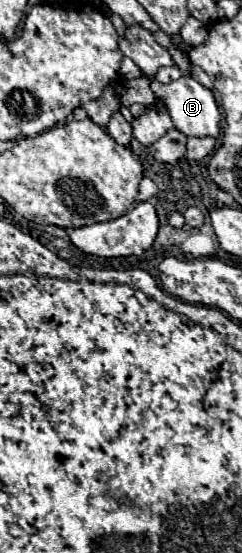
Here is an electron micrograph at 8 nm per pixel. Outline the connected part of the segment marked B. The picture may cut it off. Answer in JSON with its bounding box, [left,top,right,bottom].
[151,77,221,137]

